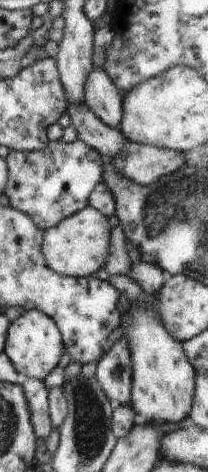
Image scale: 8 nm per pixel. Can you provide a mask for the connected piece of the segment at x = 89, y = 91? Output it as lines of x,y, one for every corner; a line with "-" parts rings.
93,68
85,83
84,104
97,120
114,129
120,128
124,98
102,68

